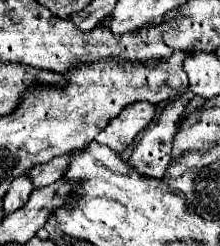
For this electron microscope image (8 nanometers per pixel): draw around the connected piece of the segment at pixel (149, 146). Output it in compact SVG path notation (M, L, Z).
M185 95L169 101L157 123L151 125L151 129L143 131L141 141L137 143L135 151L129 157L129 163L135 165L135 169L149 177L163 177L169 163L171 163L171 143L173 137L183 121L183 111L189 105L189 99Z

